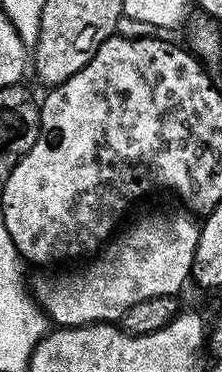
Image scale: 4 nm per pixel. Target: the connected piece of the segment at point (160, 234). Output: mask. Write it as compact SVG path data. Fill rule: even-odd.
M182 214L155 215L133 224L124 235L116 234L102 248L101 254L88 262L92 263L84 269L83 275L67 275L63 283L55 279L37 280L33 295L38 306L52 324L87 327L91 323L114 324L122 320L125 309L137 305L137 301L149 301L149 297L162 295L178 296L183 282L191 279L200 229L190 214Z

